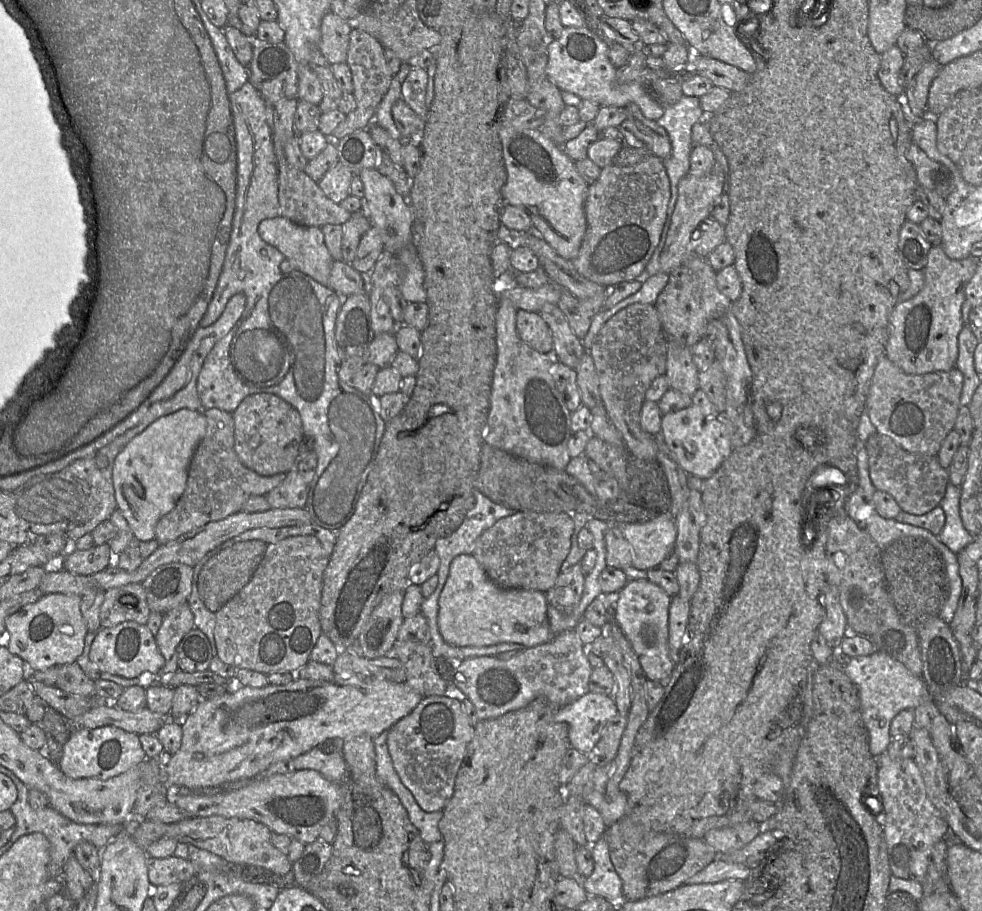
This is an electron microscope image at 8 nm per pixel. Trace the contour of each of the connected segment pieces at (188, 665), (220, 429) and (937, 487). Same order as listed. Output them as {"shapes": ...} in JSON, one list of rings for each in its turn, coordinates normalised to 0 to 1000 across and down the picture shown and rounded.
{"shapes":[[[[197,689],[180,710],[181,735],[190,739],[212,735],[217,723],[212,699],[202,689]]],[[[221,448],[207,450],[210,474],[195,504],[190,532],[177,559],[162,570],[158,593],[162,598],[246,561],[247,554],[259,544],[271,544],[282,535],[290,520],[266,523],[247,510],[239,495],[238,461],[235,453]]],[[[891,474],[881,486],[886,526],[893,538],[906,542],[916,559],[938,565],[956,555],[967,530],[964,514],[960,514],[953,499],[932,498],[921,494],[906,480]]]]}

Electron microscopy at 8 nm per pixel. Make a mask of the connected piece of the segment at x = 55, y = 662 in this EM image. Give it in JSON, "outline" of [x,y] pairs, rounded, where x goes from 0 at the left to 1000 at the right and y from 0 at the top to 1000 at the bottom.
{"outline":[[[56,651],[44,654],[40,660],[24,666],[7,679],[6,697],[2,699],[1,708],[5,708],[11,717],[20,721],[26,728],[30,739],[76,728],[86,714],[90,695],[81,668],[82,659],[82,654],[74,652]]]}

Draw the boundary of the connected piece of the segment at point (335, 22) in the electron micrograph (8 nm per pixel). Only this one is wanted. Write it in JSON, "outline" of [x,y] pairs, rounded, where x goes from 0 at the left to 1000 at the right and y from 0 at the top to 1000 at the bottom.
{"outline":[[[334,14],[329,19],[323,56],[335,71],[352,69],[356,31],[342,15]]]}

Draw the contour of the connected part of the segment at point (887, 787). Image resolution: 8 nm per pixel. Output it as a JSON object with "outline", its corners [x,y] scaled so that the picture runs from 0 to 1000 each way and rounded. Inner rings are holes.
{"outline":[[[903,823],[894,832],[895,870],[900,883],[900,920],[909,962],[940,968],[951,928],[967,915],[966,906],[946,877],[942,859],[930,833],[906,832]]]}

